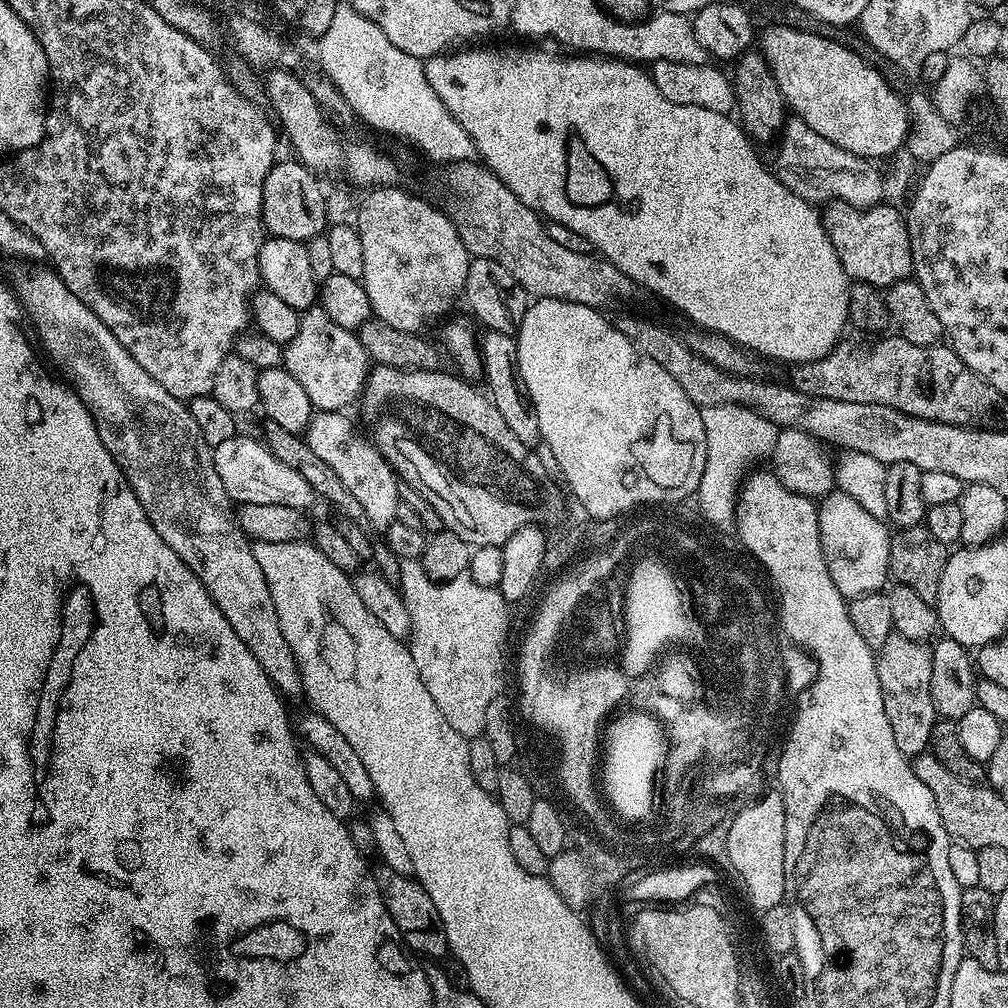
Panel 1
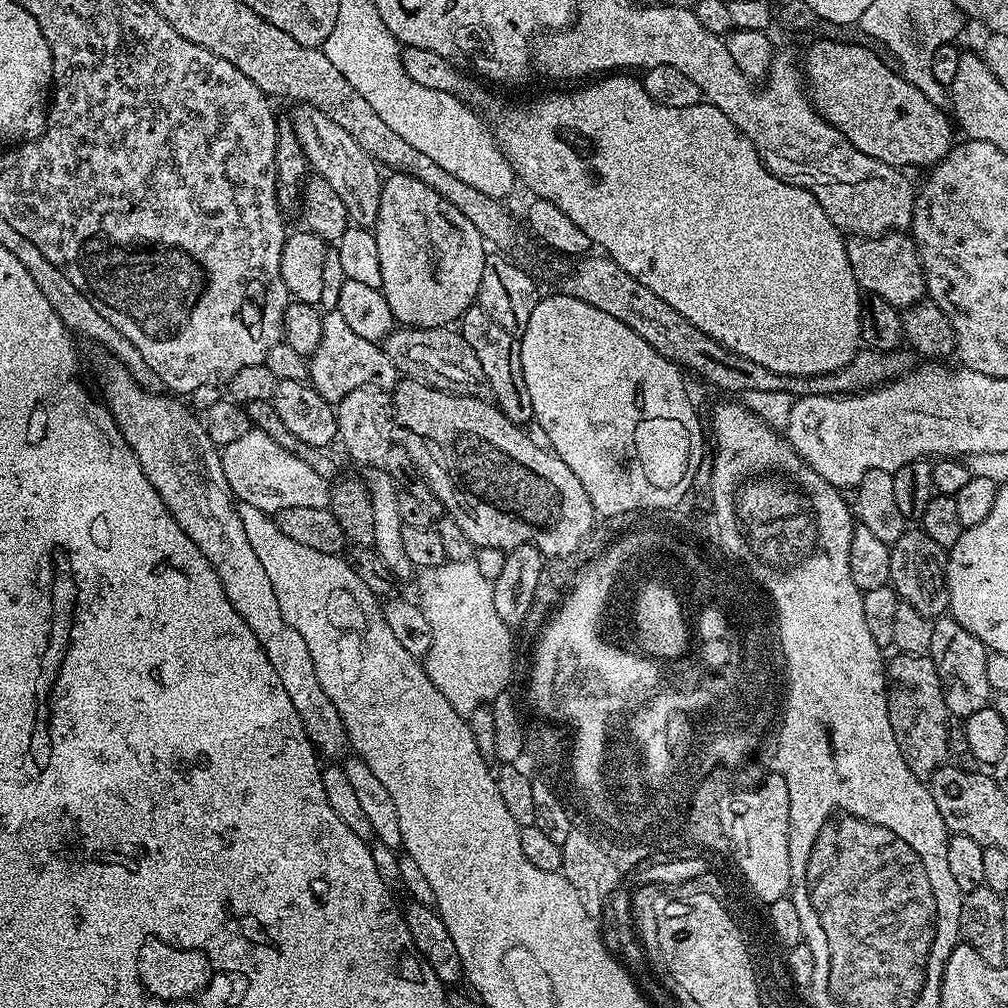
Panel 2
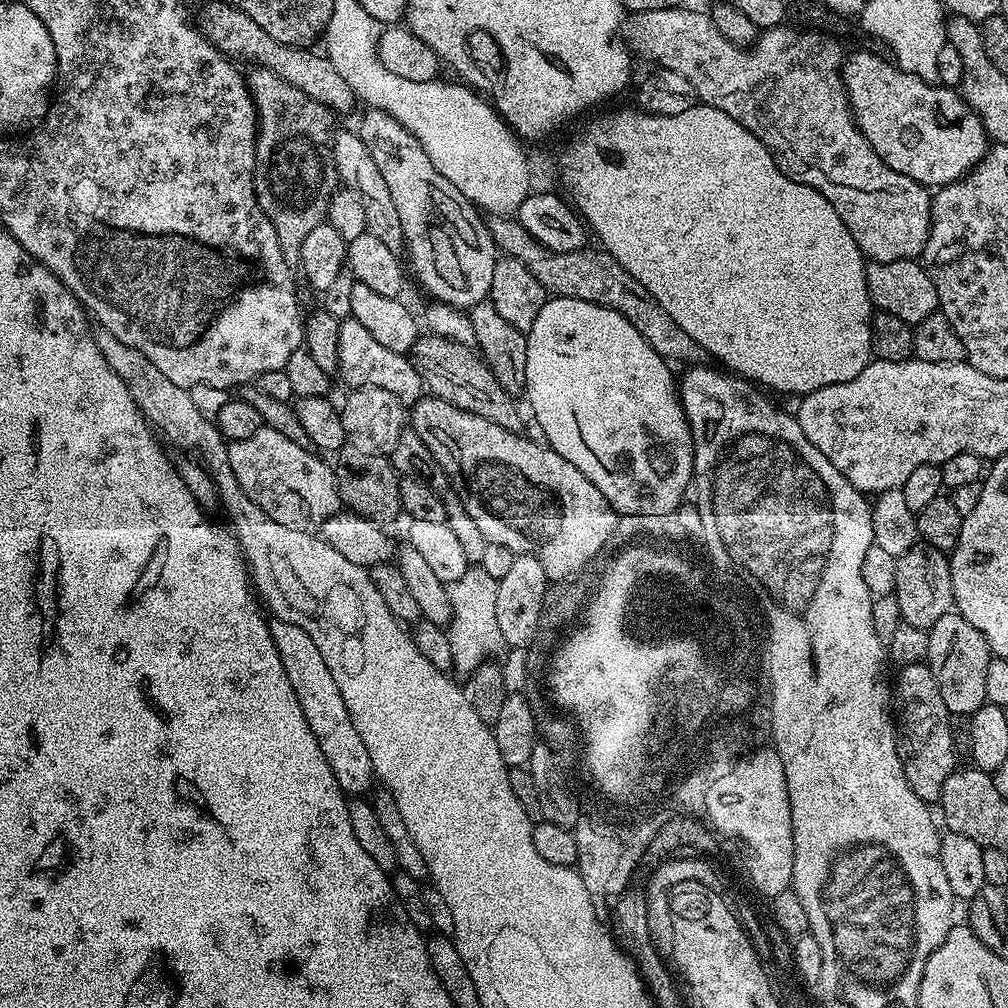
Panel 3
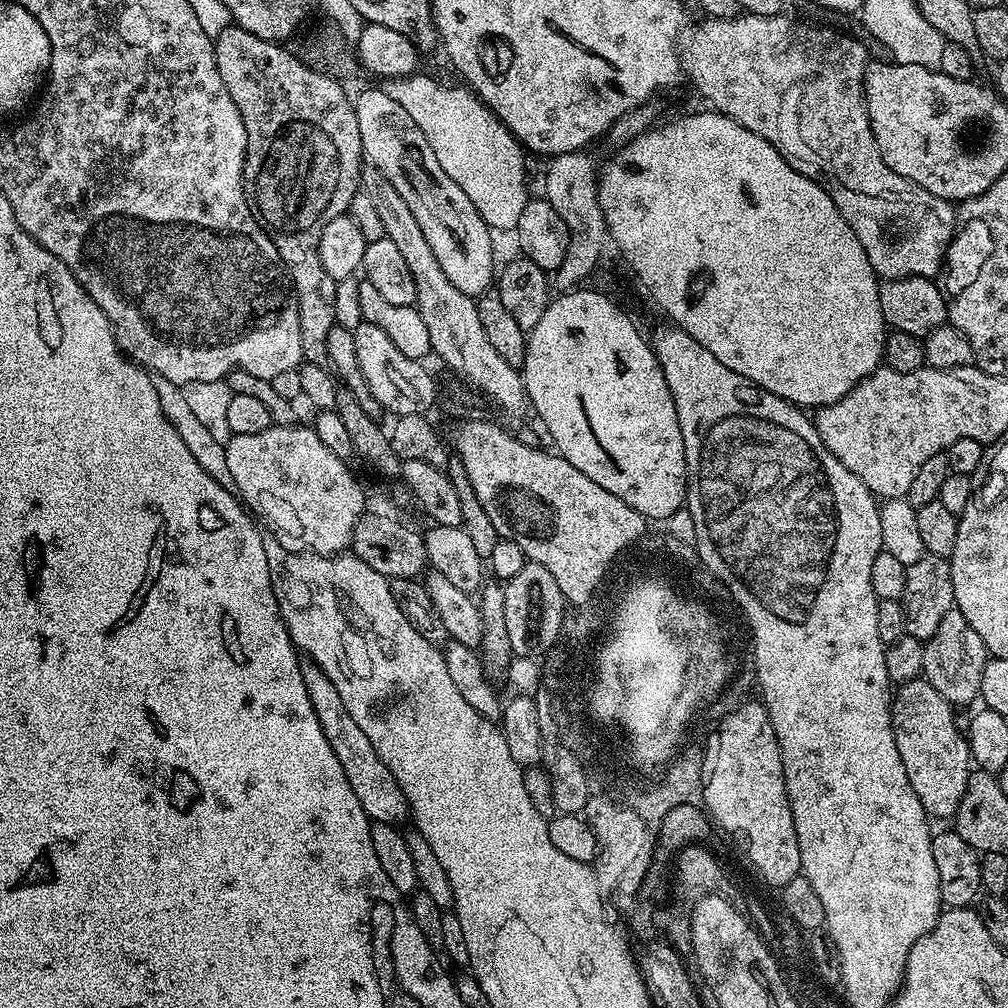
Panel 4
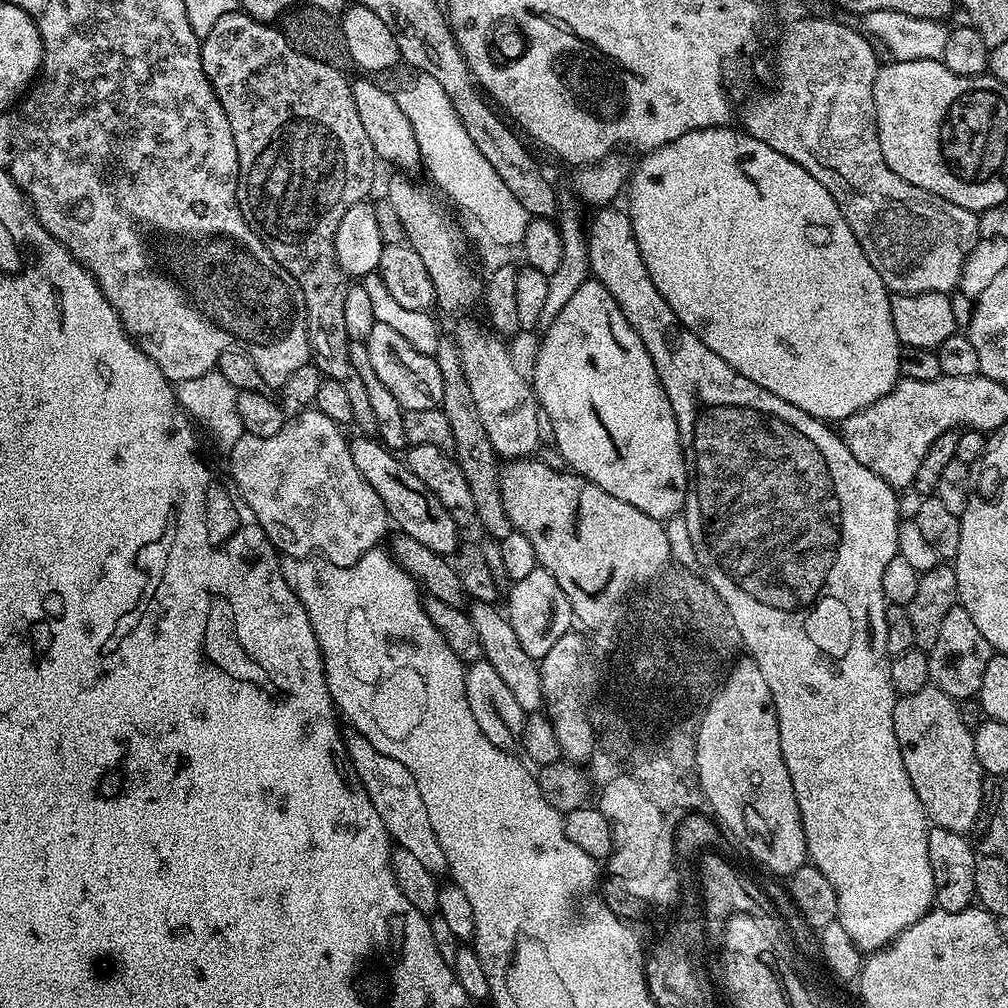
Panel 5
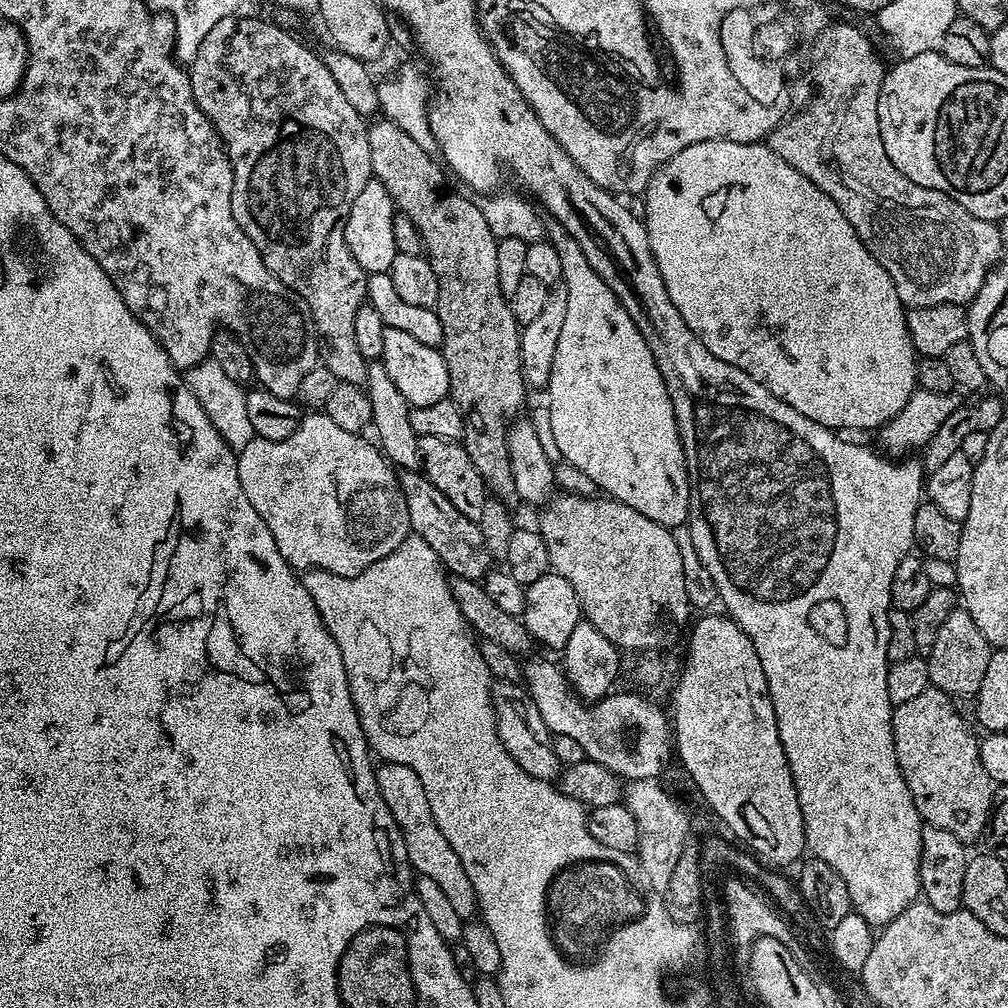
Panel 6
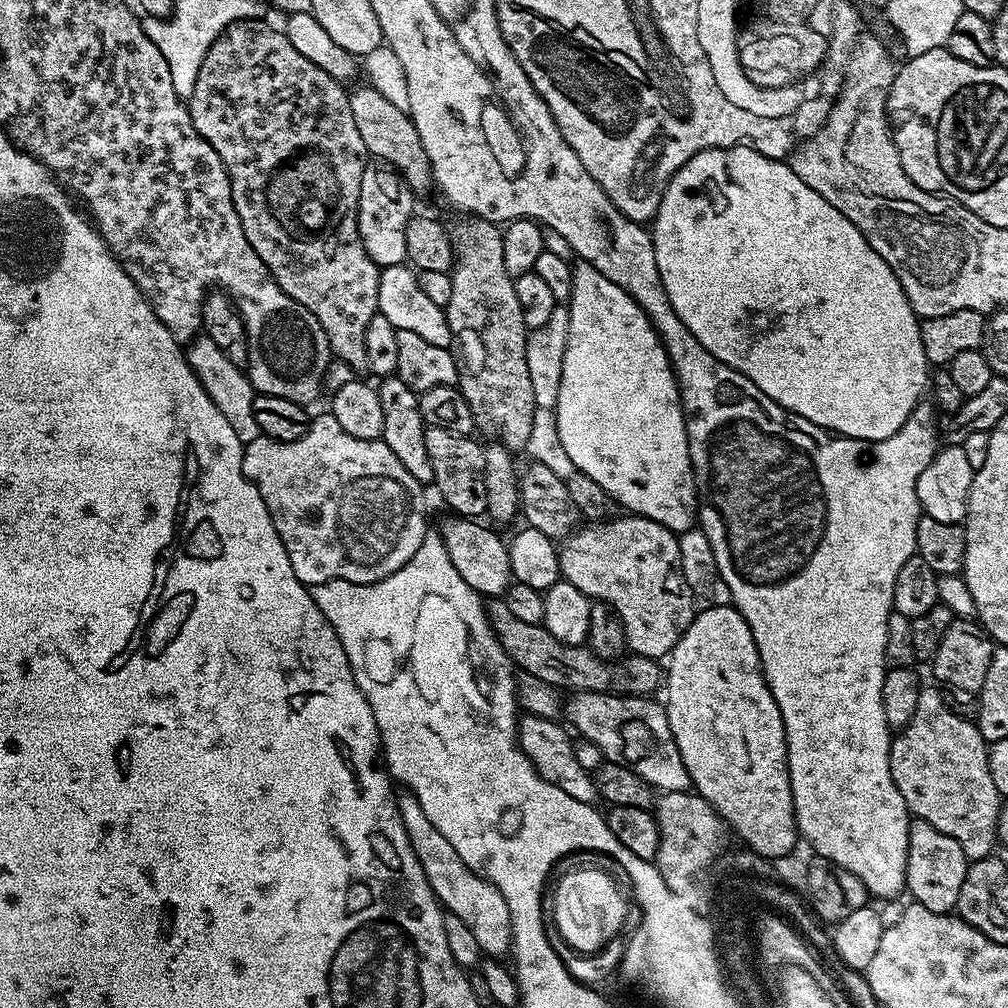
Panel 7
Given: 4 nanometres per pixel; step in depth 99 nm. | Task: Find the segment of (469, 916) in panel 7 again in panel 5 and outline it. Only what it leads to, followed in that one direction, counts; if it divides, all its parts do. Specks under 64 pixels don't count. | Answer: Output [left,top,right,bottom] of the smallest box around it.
[346,731,448,874]

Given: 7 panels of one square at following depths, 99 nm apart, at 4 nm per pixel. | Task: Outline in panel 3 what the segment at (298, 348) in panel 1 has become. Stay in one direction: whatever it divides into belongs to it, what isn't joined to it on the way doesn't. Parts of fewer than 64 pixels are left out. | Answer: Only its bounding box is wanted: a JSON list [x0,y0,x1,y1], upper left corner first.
[338,318,422,406]

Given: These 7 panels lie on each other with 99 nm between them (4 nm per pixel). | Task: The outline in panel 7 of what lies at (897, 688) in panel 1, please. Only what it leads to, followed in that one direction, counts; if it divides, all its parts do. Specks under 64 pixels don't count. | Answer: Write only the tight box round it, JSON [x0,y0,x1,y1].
[890,686,1002,861]

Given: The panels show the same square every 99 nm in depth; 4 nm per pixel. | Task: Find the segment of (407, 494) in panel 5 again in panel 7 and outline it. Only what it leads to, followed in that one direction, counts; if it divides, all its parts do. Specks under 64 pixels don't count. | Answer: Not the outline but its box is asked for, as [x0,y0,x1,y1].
[438,514,514,598]

